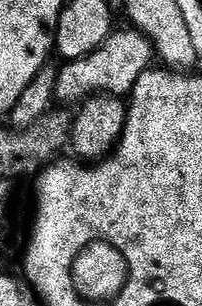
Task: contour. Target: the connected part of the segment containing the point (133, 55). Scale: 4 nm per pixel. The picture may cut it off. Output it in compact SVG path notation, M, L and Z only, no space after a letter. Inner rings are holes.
M134 27L116 28L88 57L66 62L56 77L56 102L67 107L75 107L96 95L110 95L126 98L137 83L152 68L157 54L146 34Z

